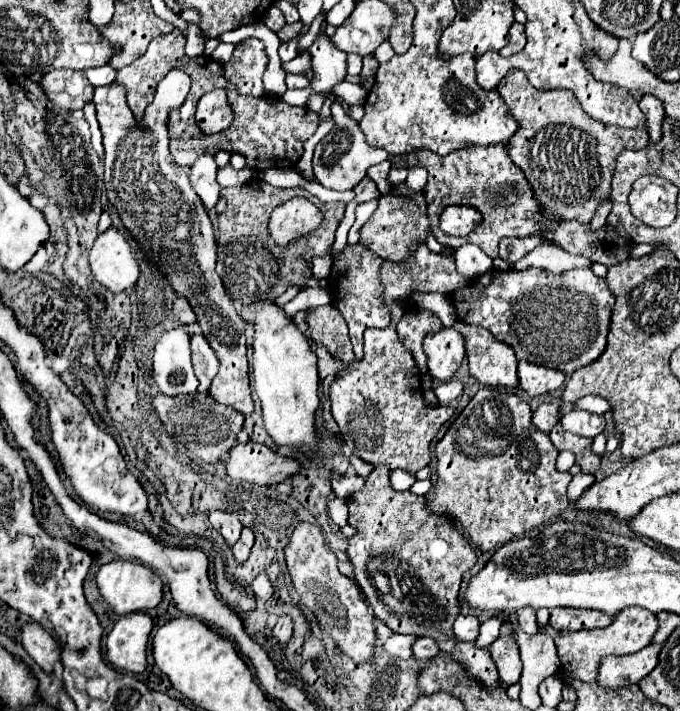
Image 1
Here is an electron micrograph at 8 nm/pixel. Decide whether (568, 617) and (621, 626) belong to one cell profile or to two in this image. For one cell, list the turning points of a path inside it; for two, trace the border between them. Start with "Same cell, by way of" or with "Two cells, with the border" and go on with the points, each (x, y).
Two cells, with the border (561, 633), (569, 633), (572, 631), (579, 631), (591, 628), (604, 628), (605, 626), (609, 626), (609, 624), (611, 624), (614, 617)

